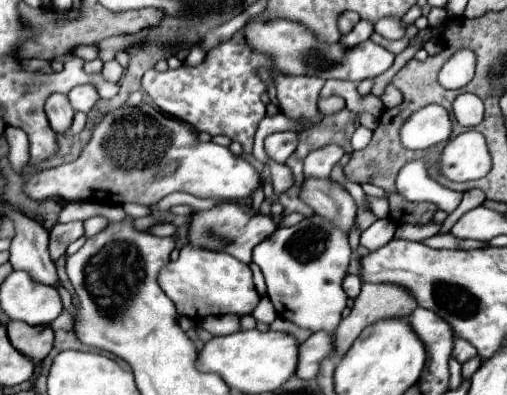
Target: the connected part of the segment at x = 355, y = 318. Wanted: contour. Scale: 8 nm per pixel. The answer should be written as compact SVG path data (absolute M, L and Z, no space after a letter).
M364 283L362 293L356 297L350 315L346 319L342 319L336 329L336 351L334 351L336 359L342 357L350 349L350 345L362 333L364 327L368 327L380 319L386 319L386 317L408 317L416 307L418 307L416 299L412 299L412 295L408 295L408 291L404 291L404 287L392 287L390 283L378 283L378 285Z

